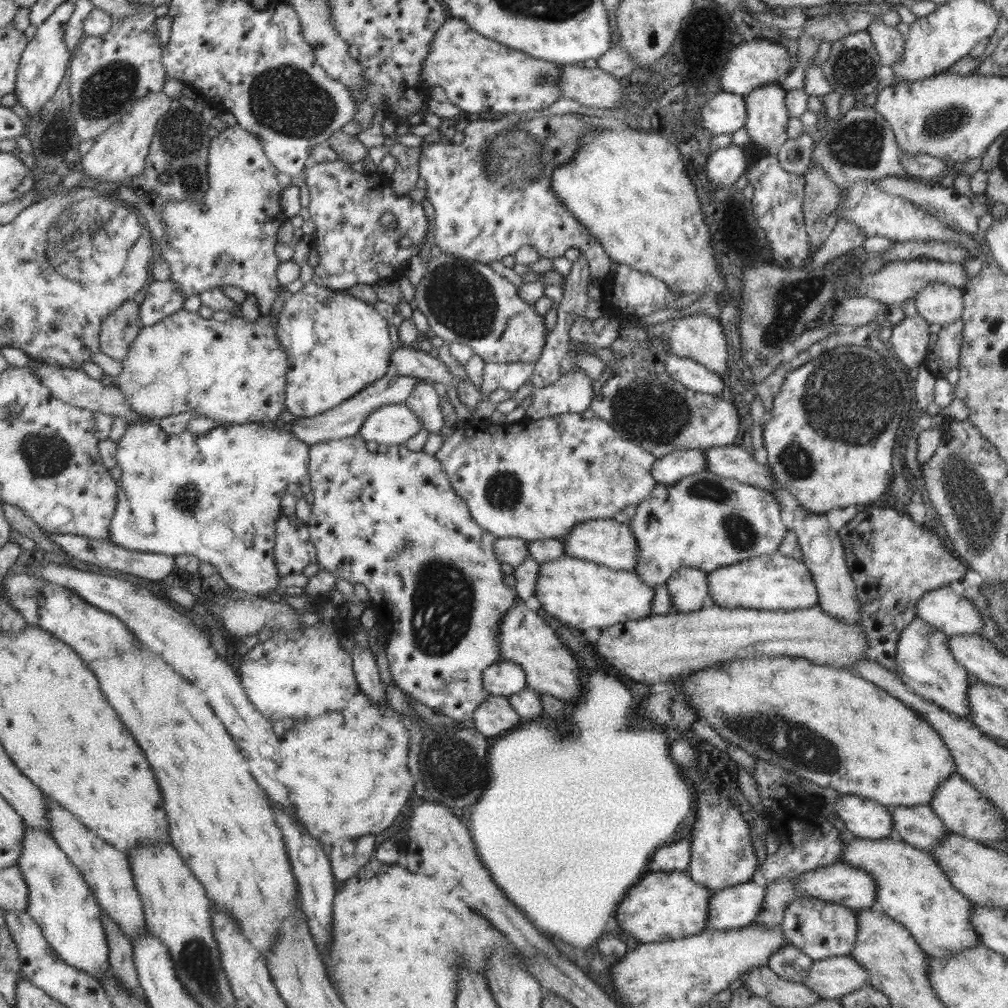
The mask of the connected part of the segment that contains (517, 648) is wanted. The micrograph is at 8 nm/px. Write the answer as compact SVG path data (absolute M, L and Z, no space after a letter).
M520 599L503 617L500 624L500 658L522 667L526 673L527 686L567 703L575 703L582 694L584 678L577 658L563 645L554 630L544 623L534 611Z

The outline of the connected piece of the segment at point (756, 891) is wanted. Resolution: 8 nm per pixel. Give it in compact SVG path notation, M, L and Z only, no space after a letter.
M752 880L741 885L715 891L709 898L709 920L705 930L709 928L732 930L734 928L749 926L761 911L764 897L765 888L755 885Z

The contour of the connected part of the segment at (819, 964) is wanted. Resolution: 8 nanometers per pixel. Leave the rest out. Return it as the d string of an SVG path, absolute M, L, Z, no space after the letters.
M840 955L814 961L803 984L825 1000L840 999L870 984L868 971L851 956Z

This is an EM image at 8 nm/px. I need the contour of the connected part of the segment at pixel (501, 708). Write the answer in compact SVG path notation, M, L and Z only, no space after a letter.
M490 695L478 705L469 725L486 737L497 737L518 726L523 720L511 707L508 697Z

